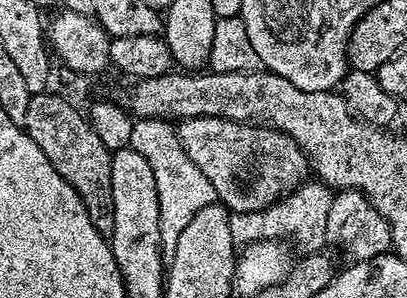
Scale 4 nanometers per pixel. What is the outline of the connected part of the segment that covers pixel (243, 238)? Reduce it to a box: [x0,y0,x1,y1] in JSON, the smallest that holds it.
[229,182,334,250]

